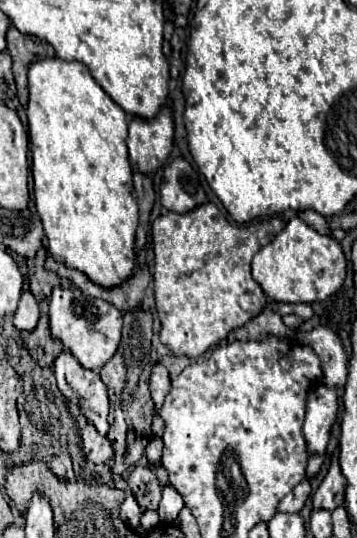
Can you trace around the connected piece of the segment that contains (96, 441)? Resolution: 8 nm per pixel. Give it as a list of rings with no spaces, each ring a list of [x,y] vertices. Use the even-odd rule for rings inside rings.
[[[87,424],[81,432],[81,448],[89,460],[95,464],[105,464],[113,458],[113,446],[111,442],[101,436],[93,424]]]

